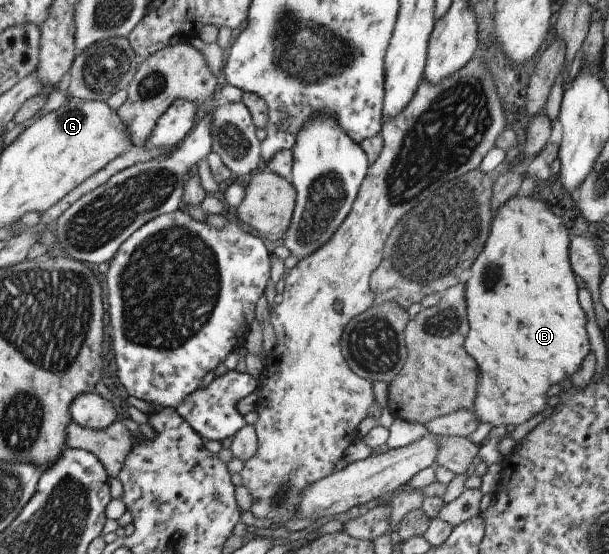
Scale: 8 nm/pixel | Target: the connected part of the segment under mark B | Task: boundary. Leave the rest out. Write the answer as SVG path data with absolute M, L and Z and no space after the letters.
M520 191L519 194L509 198L507 202L499 206L499 209L494 213L490 225L489 239L487 245L483 249L483 253L477 257L477 261L473 263L473 267L469 268L464 278L464 288L466 297L466 312L470 325L469 335L466 337L464 346L465 351L476 361L478 365L478 386L476 391L476 400L474 401L474 412L478 415L480 423L492 423L495 427L499 425L514 424L515 427L531 417L543 411L544 405L547 403L547 393L553 385L561 384L561 381L567 380L569 375L573 375L580 365L581 361L590 353L589 337L585 328L586 318L577 293L579 293L579 285L575 281L574 271L570 264L570 236L567 226L563 222L561 216L557 216L551 206L547 204L539 193L527 194Z

